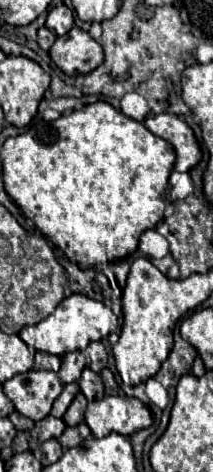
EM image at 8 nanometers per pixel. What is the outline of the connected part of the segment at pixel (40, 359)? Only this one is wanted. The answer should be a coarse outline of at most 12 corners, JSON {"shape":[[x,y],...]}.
{"shape":[[41,351],[34,358],[35,370],[58,372],[61,358]]}

